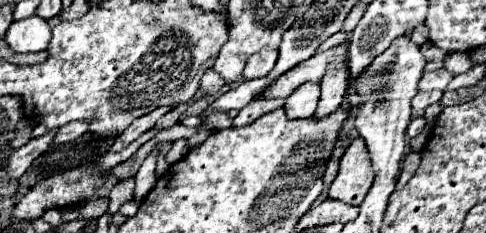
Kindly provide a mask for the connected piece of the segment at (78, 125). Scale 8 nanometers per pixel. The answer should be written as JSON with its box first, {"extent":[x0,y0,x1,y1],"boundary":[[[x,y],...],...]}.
{"extent":[52,122,88,144],"boundary":[[[70,122],[70,124],[64,124],[56,130],[56,136],[52,138],[52,144],[66,144],[66,142],[72,142],[76,140],[78,136],[82,136],[84,132],[88,130],[88,124],[84,122]]]}

